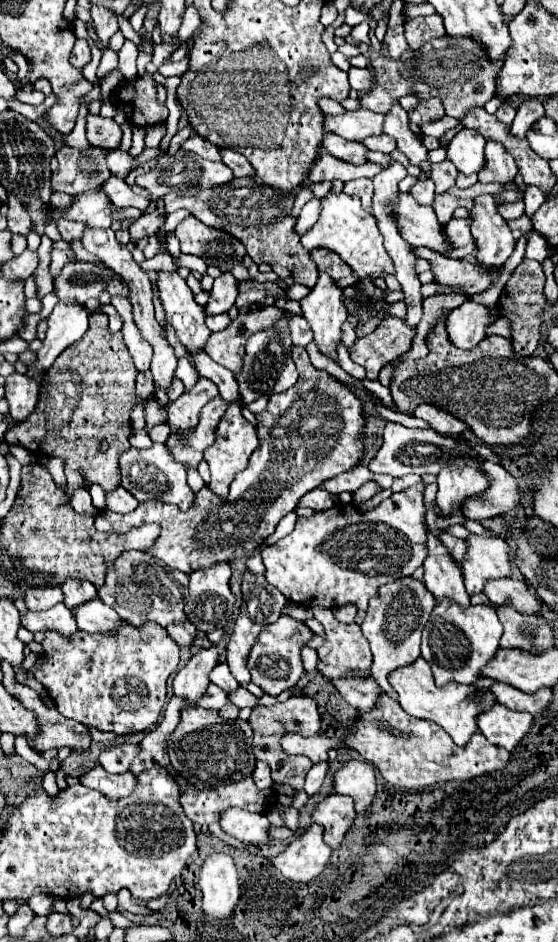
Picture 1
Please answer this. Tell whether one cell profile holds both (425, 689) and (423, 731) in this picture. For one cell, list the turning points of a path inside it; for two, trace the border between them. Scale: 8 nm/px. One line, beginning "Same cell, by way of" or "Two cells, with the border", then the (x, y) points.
Two cells, with the border (398, 702), (403, 711), (406, 711), (410, 716), (434, 722), (434, 724), (441, 726), (452, 737), (452, 740), (460, 746)

